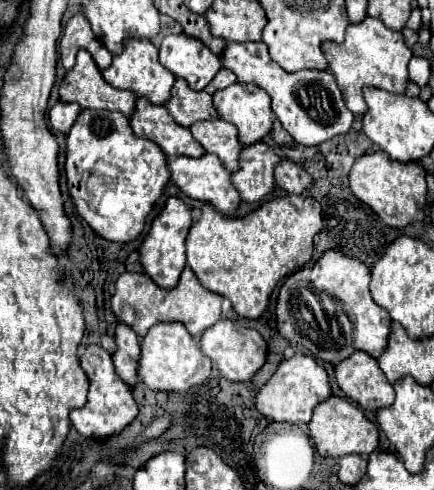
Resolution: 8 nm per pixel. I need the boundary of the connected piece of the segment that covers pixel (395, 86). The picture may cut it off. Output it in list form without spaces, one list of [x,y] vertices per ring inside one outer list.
[[[365,17],[359,25],[349,25],[345,41],[341,45],[323,43],[323,53],[329,61],[329,71],[337,77],[337,85],[345,97],[349,111],[353,111],[355,115],[363,115],[367,111],[363,87],[377,87],[395,95],[403,95],[407,89],[407,65],[413,53],[399,31],[387,29],[381,21],[373,17]]]

